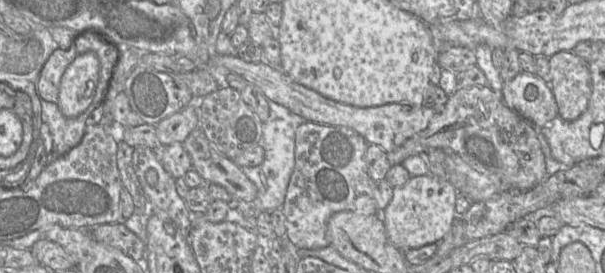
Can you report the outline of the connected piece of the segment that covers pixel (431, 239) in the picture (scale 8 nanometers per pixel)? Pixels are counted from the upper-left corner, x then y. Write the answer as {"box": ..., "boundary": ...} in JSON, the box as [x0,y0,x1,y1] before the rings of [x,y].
{"box":[379,174,458,250],"boundary":[[[431,174],[411,176],[407,183],[393,188],[393,197],[379,215],[384,223],[389,241],[399,250],[419,248],[439,242],[451,229],[456,216],[455,202],[458,191],[448,179],[438,179]]]}

